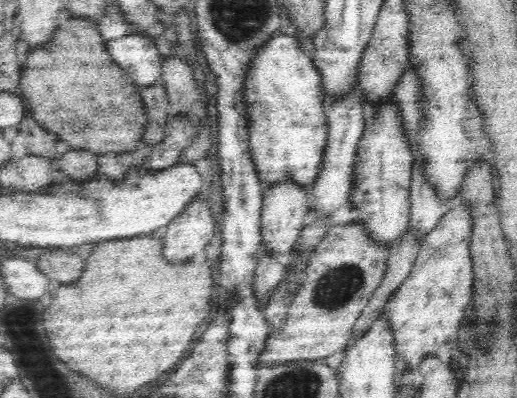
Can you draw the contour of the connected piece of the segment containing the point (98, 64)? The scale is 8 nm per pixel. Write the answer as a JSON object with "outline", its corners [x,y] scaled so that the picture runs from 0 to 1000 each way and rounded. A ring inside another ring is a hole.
{"outline":[[[126,40],[110,78],[103,83],[103,98],[83,123],[56,128],[52,161],[39,173],[39,226],[52,249],[62,296],[83,324],[114,339],[114,349],[137,369],[137,379],[104,402],[108,420],[130,445],[153,455],[172,455],[188,440],[190,410],[184,389],[248,387],[261,379],[275,359],[284,309],[284,281],[269,239],[271,224],[265,224],[257,214],[257,201],[215,153],[203,118],[203,103],[195,98],[188,63],[155,43]]]}

